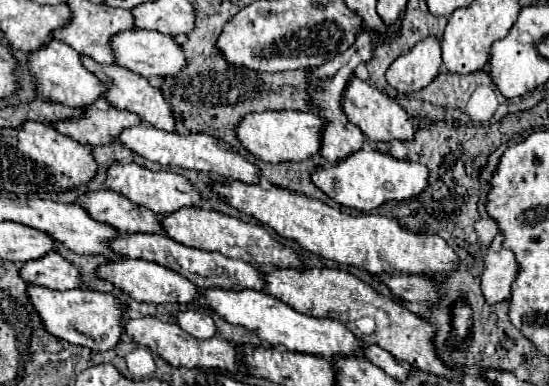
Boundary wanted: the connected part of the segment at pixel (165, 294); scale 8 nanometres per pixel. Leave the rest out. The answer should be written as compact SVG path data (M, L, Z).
M117 259L117 261L109 261L97 267L97 277L103 281L113 283L115 287L119 287L121 291L125 291L131 299L135 301L145 301L145 303L179 303L179 305L187 305L193 299L199 297L199 289L187 281L185 277L181 277L179 273L161 267L157 263L145 261L145 259Z

